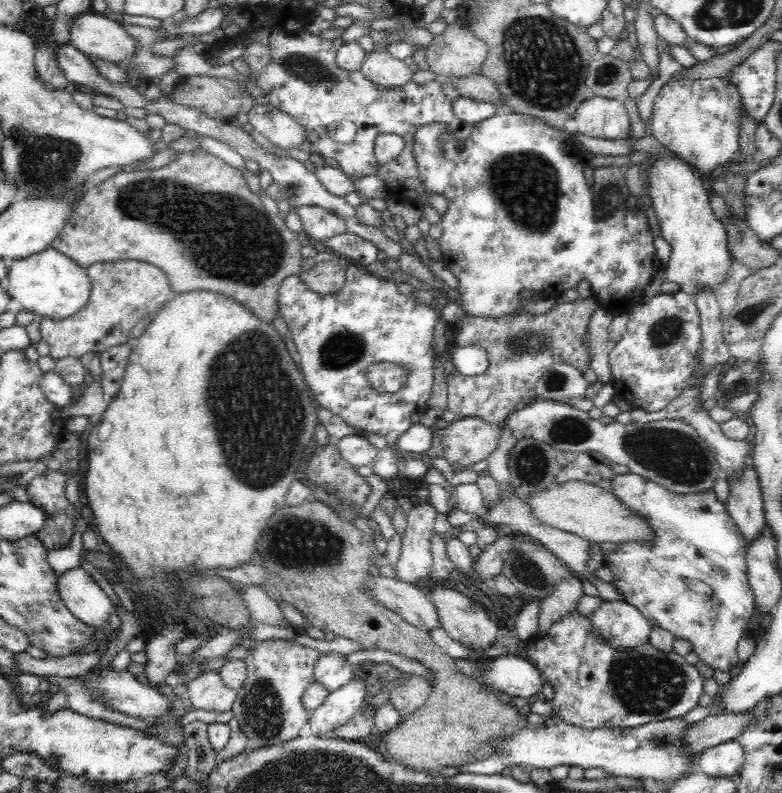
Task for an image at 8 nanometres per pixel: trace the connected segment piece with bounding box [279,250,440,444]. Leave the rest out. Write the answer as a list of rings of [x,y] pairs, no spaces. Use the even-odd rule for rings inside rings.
[[[319,250],[314,258],[306,258],[301,262],[300,272],[310,270],[316,263],[338,261],[338,265],[345,268],[345,285],[340,292],[320,295],[306,288],[298,276],[286,277],[279,290],[279,314],[288,326],[301,360],[302,372],[308,384],[312,387],[318,404],[330,411],[331,415],[340,417],[346,425],[362,431],[386,434],[392,444],[396,438],[410,428],[410,416],[413,412],[422,413],[428,408],[426,402],[430,398],[430,386],[434,380],[432,364],[432,330],[434,322],[440,318],[440,310],[424,303],[415,301],[414,296],[398,292],[396,283],[389,280],[380,280],[376,276],[362,272],[362,266],[348,264],[348,258],[336,256],[334,253]],[[375,362],[388,362],[404,366],[408,370],[408,381],[404,388],[396,392],[382,392],[374,389],[366,374],[368,366]]]

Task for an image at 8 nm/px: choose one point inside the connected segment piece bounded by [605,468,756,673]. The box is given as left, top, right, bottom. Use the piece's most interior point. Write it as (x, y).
(692, 581)

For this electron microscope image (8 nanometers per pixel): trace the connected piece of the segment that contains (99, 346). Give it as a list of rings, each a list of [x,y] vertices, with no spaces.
[[[106,261],[91,264],[85,271],[91,280],[91,294],[87,303],[78,312],[62,320],[39,317],[41,340],[48,344],[48,355],[55,361],[68,356],[80,359],[86,353],[133,343],[129,333],[136,324],[143,318],[154,317],[176,295],[162,269],[146,261]]]

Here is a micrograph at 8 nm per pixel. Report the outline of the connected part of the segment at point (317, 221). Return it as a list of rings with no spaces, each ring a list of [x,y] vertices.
[[[299,206],[297,213],[303,222],[303,238],[306,241],[320,241],[347,232],[344,219],[320,206]]]

